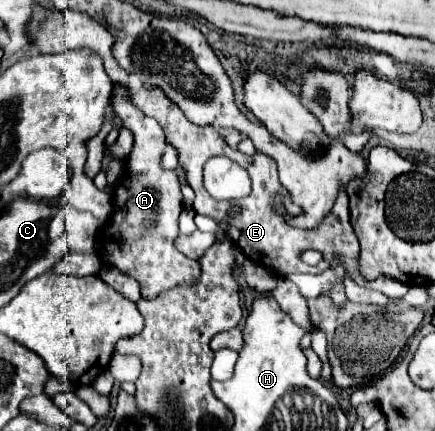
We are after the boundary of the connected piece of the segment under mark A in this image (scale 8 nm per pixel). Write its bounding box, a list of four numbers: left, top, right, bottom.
[109,85,199,297]

